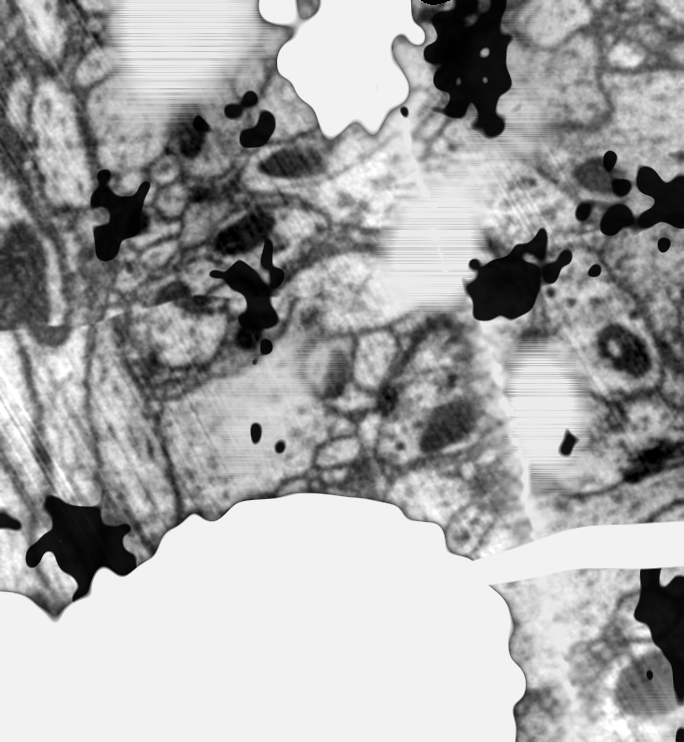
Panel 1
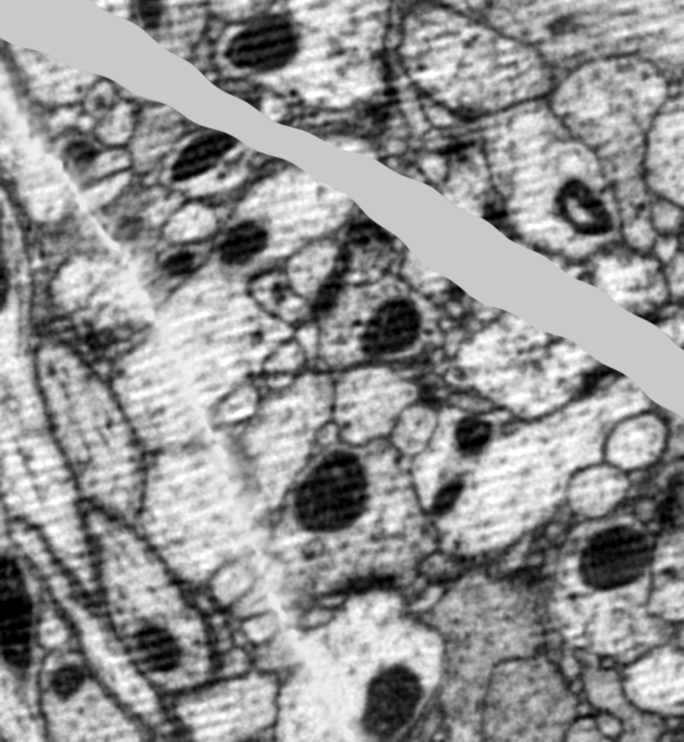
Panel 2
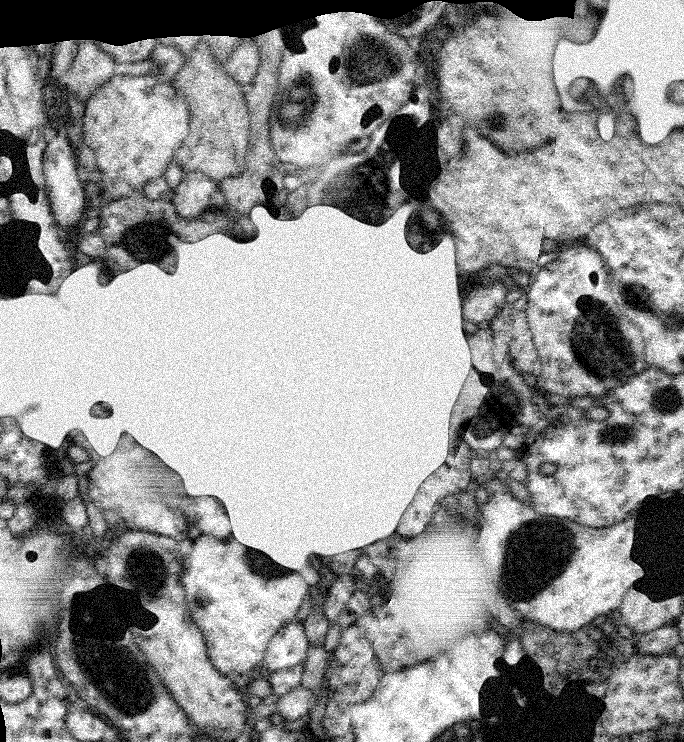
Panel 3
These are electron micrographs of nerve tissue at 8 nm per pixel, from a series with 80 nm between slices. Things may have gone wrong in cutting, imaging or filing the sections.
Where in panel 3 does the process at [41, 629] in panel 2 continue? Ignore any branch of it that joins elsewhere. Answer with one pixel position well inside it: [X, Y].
[84, 725]

